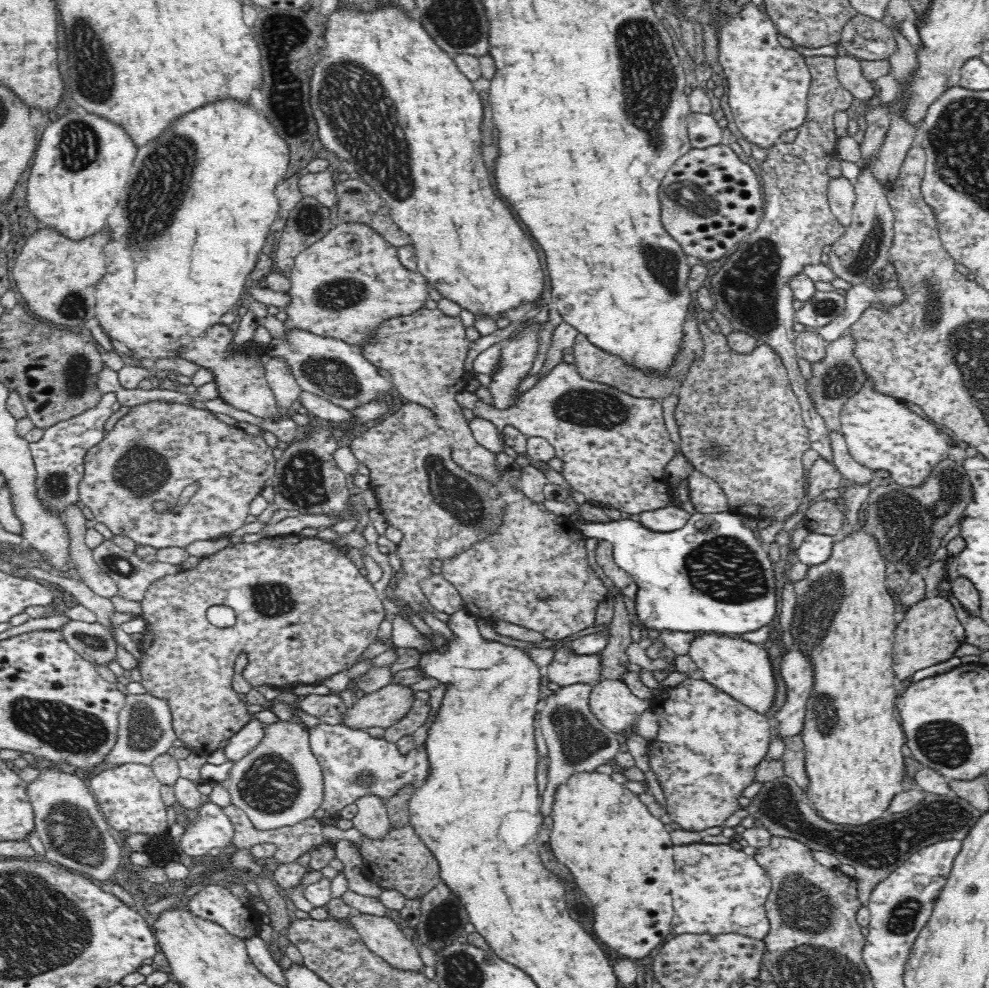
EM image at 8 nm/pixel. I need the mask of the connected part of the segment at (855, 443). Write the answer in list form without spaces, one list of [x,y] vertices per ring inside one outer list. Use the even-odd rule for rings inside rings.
[[[868,380],[844,404],[840,426],[849,453],[856,462],[872,470],[888,470],[891,480],[902,486],[920,487],[932,468],[947,459],[948,448],[954,443],[934,424],[910,411],[908,403],[878,393],[876,389],[872,389],[872,381]]]

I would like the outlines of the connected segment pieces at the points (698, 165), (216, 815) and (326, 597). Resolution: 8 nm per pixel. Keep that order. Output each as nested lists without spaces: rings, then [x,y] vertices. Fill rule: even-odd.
[[[722,144],[710,148],[691,148],[680,157],[665,174],[658,191],[660,201],[661,224],[668,235],[680,245],[686,256],[694,256],[703,262],[720,260],[736,251],[750,232],[754,232],[761,223],[764,208],[762,208],[762,189],[758,184],[756,174],[752,172],[753,163],[744,163],[728,146]]]
[[[208,802],[198,809],[198,817],[188,823],[182,836],[182,850],[192,856],[204,856],[212,848],[232,843],[235,830],[222,807]]]
[[[286,535],[285,537],[268,537],[268,538],[262,538],[255,542],[250,543],[236,543],[234,545],[225,547],[212,555],[202,558],[197,566],[194,566],[194,568],[190,568],[190,570],[186,570],[185,572],[179,571],[177,574],[170,574],[167,576],[164,576],[162,579],[155,580],[155,582],[148,588],[148,592],[146,592],[145,598],[141,601],[141,619],[145,621],[145,628],[146,632],[144,634],[144,637],[140,641],[140,650],[142,651],[142,658],[139,658],[139,662],[137,664],[137,669],[139,670],[141,674],[141,684],[144,686],[144,689],[146,689],[146,693],[150,694],[151,696],[154,696],[155,698],[160,698],[166,701],[168,703],[171,715],[173,718],[173,729],[175,730],[175,734],[178,739],[180,739],[184,746],[187,748],[190,748],[192,752],[195,754],[197,752],[204,752],[204,750],[207,750],[208,753],[212,752],[213,750],[218,748],[218,744],[222,742],[222,740],[226,740],[230,738],[231,736],[234,736],[239,730],[242,730],[244,728],[244,725],[246,723],[249,723],[253,718],[252,715],[249,714],[249,712],[246,710],[246,704],[240,701],[240,698],[238,698],[238,693],[234,692],[232,689],[232,678],[234,678],[234,661],[238,657],[239,654],[244,653],[247,656],[247,664],[243,668],[242,676],[251,684],[251,685],[268,685],[268,686],[276,686],[279,687],[282,690],[285,689],[295,689],[297,686],[300,686],[301,684],[312,684],[316,685],[318,683],[321,683],[325,678],[328,678],[328,676],[332,676],[333,674],[336,674],[337,672],[342,672],[342,670],[346,670],[346,668],[351,668],[352,664],[356,662],[356,658],[376,640],[378,637],[378,628],[380,628],[380,624],[382,620],[384,620],[385,617],[388,617],[387,613],[384,611],[384,606],[382,605],[382,600],[380,600],[381,596],[378,596],[378,592],[374,590],[373,585],[370,584],[366,577],[362,576],[360,574],[359,569],[356,568],[356,566],[353,564],[352,560],[349,560],[345,556],[345,550],[342,549],[340,546],[337,546],[334,542],[324,542],[318,539],[318,537],[305,537],[304,535]],[[216,605],[224,605],[227,607],[232,608],[234,610],[234,614],[236,615],[236,623],[234,626],[230,626],[230,628],[217,628],[216,626],[213,626],[208,621],[208,618],[206,618],[206,610],[208,610],[211,606]]]

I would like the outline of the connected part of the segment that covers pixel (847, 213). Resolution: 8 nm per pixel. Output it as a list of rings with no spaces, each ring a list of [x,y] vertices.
[[[831,175],[828,184],[828,200],[831,212],[844,227],[852,223],[853,206],[856,200],[854,180],[846,177]]]

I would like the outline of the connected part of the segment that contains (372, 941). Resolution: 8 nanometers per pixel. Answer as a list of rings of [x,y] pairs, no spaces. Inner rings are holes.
[[[353,911],[348,918],[366,946],[390,966],[405,971],[424,971],[418,949],[390,917]]]

